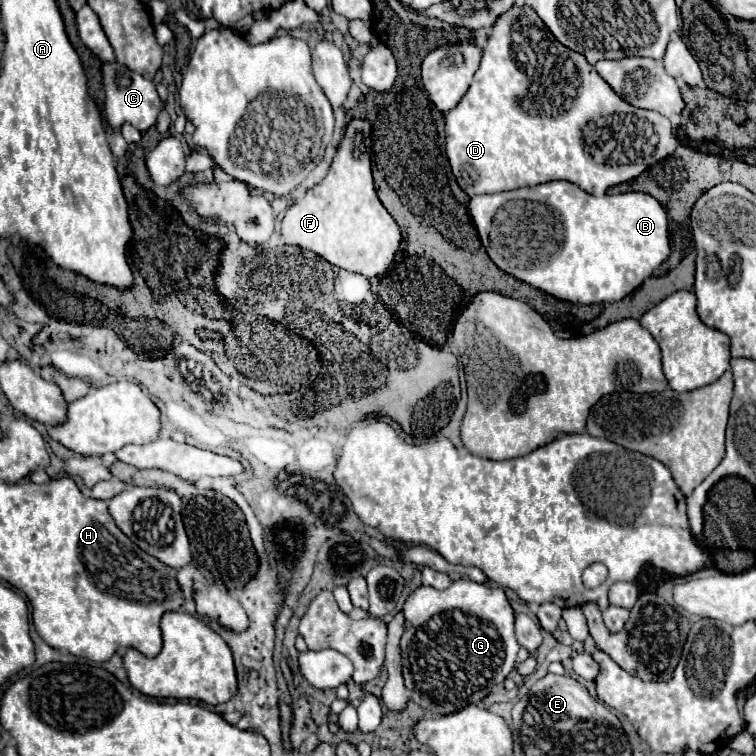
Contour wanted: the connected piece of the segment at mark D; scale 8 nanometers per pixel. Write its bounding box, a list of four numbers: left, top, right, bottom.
[444,5,678,197]

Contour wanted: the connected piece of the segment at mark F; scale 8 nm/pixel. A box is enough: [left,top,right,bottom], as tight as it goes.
[282,119,402,277]

